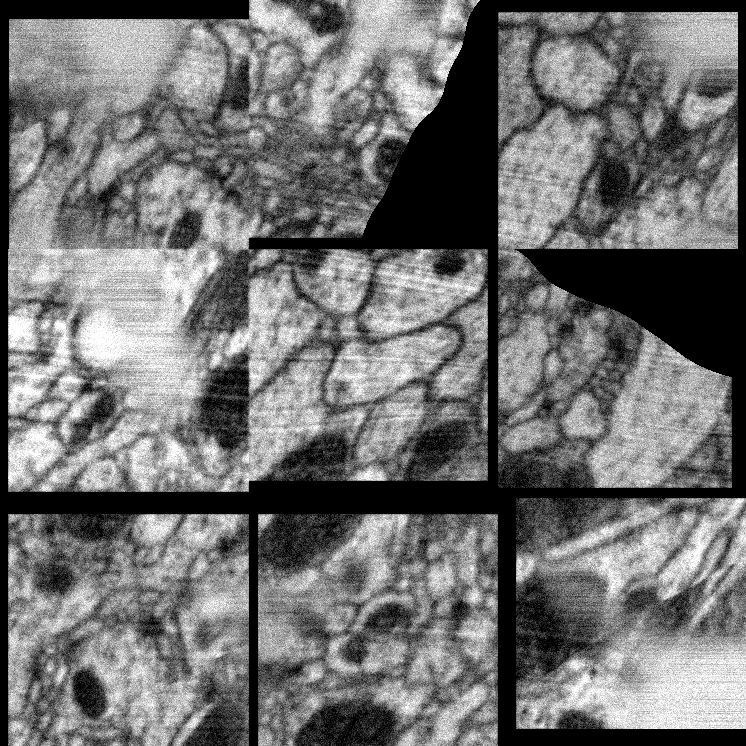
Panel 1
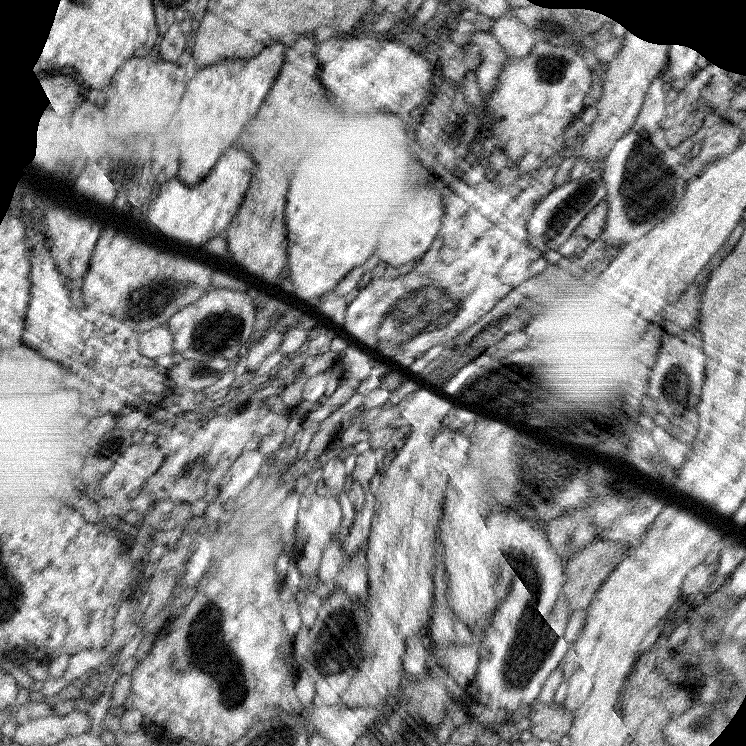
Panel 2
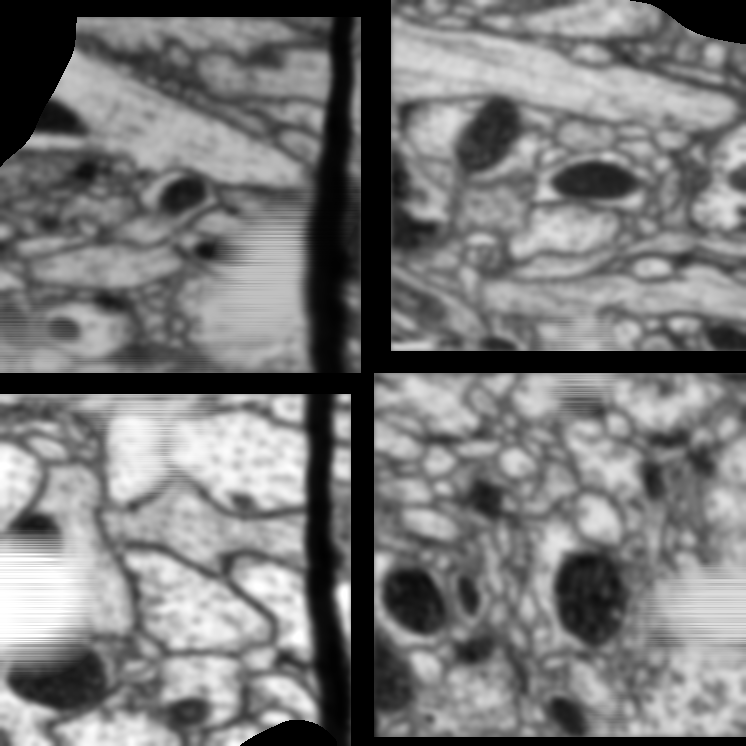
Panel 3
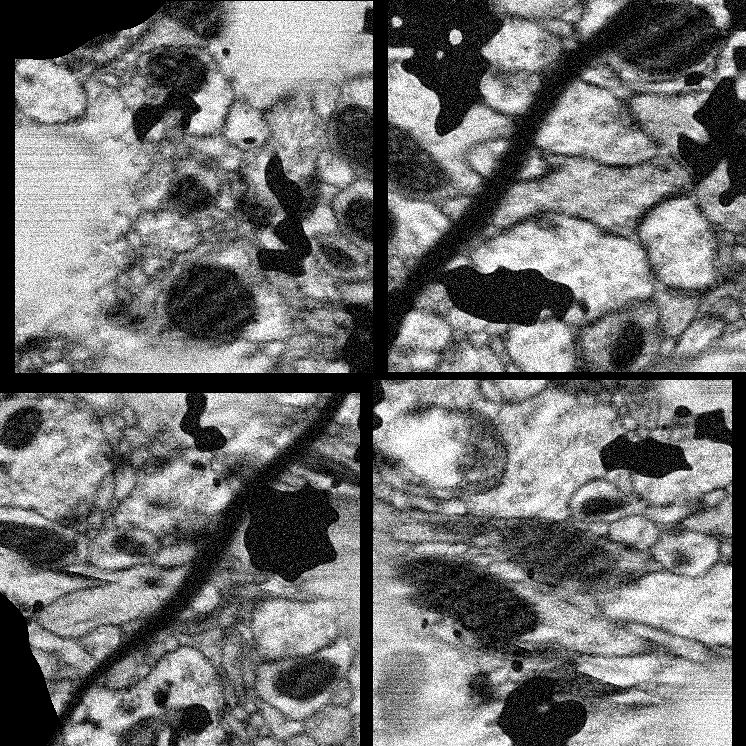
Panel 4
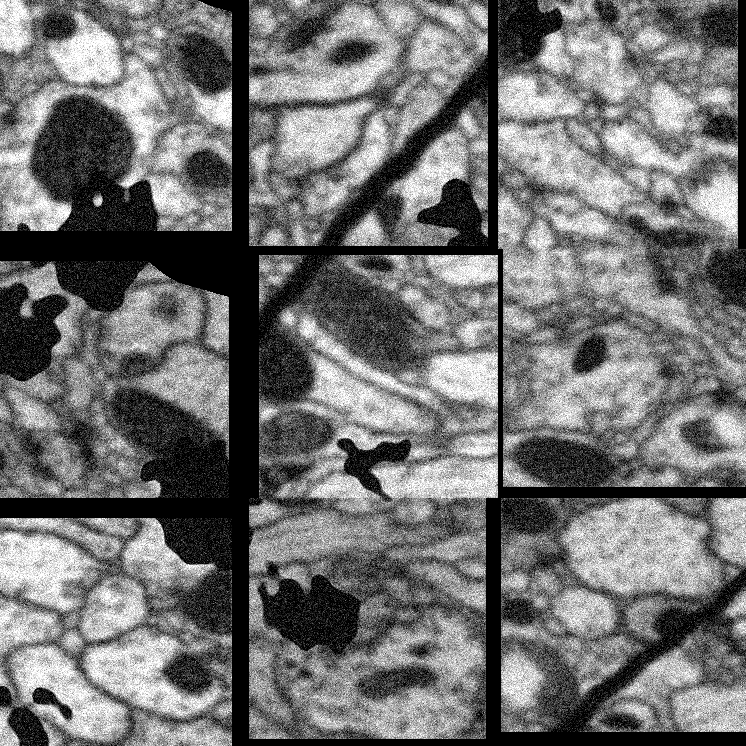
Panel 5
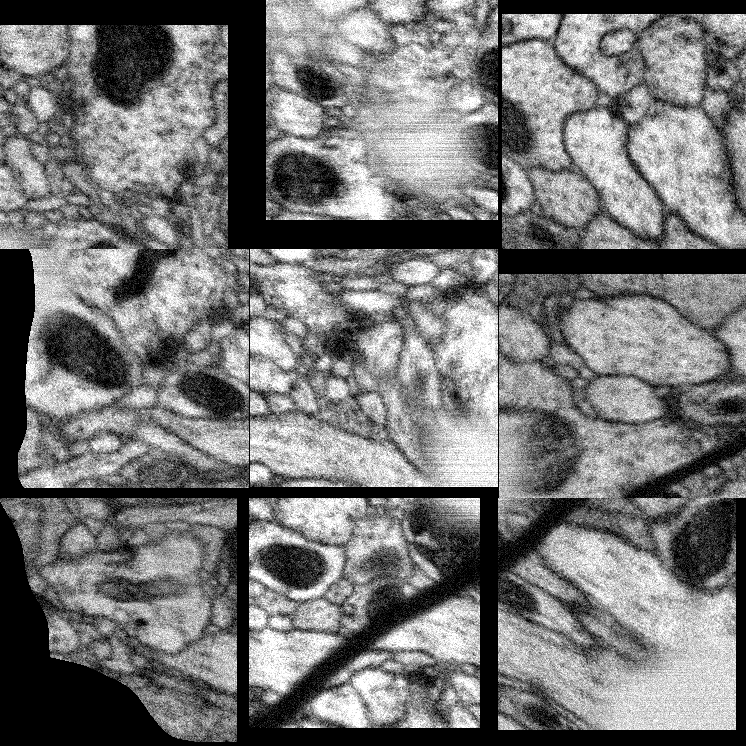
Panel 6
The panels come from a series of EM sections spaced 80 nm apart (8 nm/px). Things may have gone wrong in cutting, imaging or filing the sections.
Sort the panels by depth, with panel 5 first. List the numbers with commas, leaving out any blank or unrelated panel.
5, 1, 4, 3, 6, 2

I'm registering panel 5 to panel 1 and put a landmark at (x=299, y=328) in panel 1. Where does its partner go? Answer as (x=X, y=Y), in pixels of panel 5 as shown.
(x=54, y=602)

